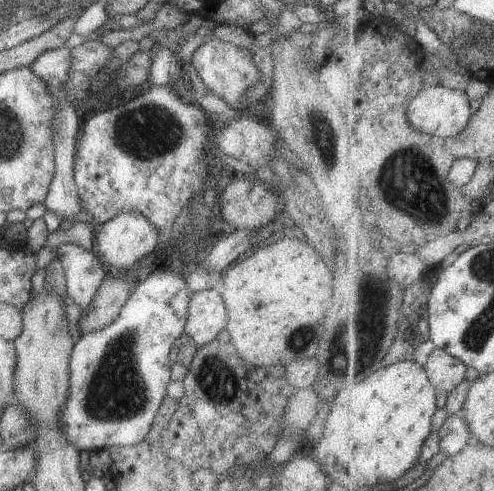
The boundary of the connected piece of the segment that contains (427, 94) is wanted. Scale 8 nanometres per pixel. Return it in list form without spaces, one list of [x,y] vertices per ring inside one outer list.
[[[442,84],[424,87],[422,91],[412,99],[407,116],[410,123],[423,134],[430,134],[437,138],[448,139],[460,135],[468,126],[472,113],[470,113],[470,99],[463,91],[456,91]]]

